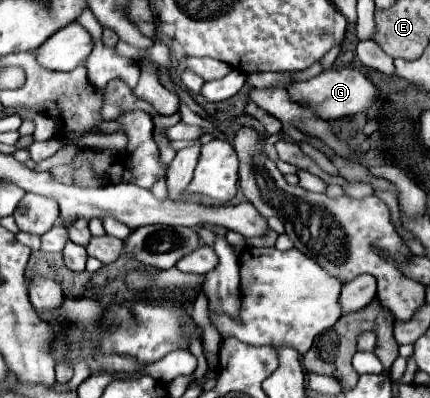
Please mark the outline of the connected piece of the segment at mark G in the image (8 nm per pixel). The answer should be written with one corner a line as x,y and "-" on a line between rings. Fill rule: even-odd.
343,66
339,70
331,68
305,82
291,82
287,86
287,92
289,92
291,102
309,108
317,118
323,118
323,120
359,114
359,112
367,110
375,102
375,96
377,96
375,86
365,78
365,74
361,70
357,70
353,66

